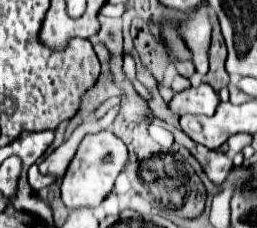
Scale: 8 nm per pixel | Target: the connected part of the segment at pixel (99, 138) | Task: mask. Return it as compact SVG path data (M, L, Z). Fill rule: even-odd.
M111 130L87 134L81 140L81 144L67 168L63 184L61 184L61 198L67 204L67 208L69 210L75 210L79 206L95 208L111 192L111 188L117 180L117 174L125 168L125 162L127 162L127 148Z

